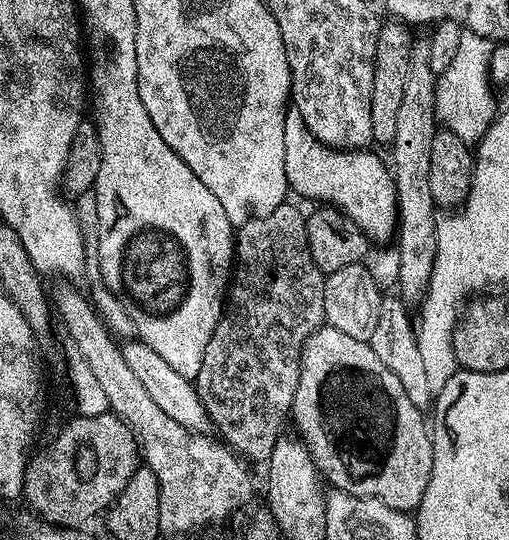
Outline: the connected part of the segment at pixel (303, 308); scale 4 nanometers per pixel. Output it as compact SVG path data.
M286 203L275 207L275 211L271 211L271 215L250 217L247 223L243 223L236 230L235 268L232 270L231 284L227 289L228 308L221 314L219 323L211 335L211 343L207 343L207 351L203 351L203 367L199 367L199 375L195 378L197 393L201 396L201 402L207 411L212 428L221 432L222 438L220 437L220 440L234 454L240 455L242 458L250 457L251 460L261 461L261 463L268 462L271 451L275 451L275 443L283 436L284 429L281 428L284 427L285 421L287 425L287 418L293 408L293 396L295 395L295 387L301 370L301 349L307 343L309 336L326 324L325 308L323 307L326 274L321 272L321 268L315 263L315 259L311 259L311 251L307 243L305 219L306 214L304 212L300 213L292 203Z

